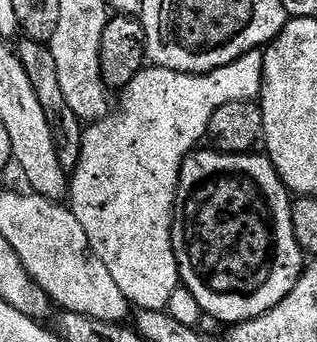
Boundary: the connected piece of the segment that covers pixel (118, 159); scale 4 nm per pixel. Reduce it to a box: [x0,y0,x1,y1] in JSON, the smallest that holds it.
[67,49,265,311]

